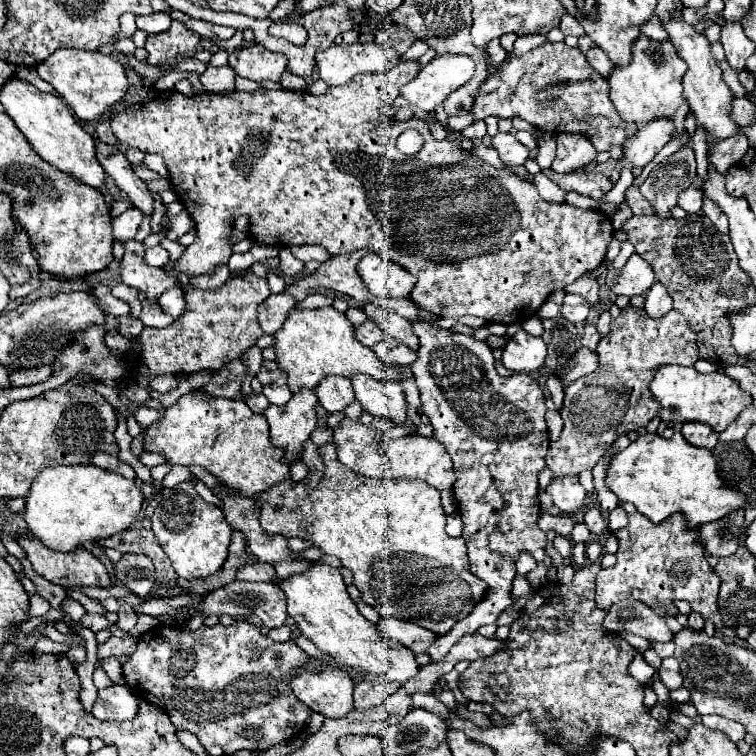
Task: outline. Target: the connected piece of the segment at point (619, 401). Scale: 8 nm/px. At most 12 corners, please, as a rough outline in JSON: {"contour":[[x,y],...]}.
{"contour":[[622,309],[598,371],[564,389],[554,477],[592,469],[658,413],[650,381],[694,365],[678,311]]}

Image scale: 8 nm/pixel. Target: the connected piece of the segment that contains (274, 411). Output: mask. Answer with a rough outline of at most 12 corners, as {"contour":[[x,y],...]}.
{"contour":[[298,391],[286,405],[266,407],[270,441],[300,457],[316,429],[314,391]]}

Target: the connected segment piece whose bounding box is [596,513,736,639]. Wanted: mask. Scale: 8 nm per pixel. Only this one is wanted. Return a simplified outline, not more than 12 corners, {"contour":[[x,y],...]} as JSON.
{"contour":[[630,515],[596,605],[672,601],[736,639],[718,613],[720,579],[682,515]]}

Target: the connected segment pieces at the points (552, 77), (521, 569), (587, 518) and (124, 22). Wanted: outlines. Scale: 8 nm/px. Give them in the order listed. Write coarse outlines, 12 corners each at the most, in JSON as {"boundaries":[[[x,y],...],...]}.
{"boundaries":[[[580,47],[506,59],[472,113],[588,135],[608,151],[638,131]],[[522,553],[516,567],[518,575],[534,571],[536,561],[530,553]],[[588,507],[584,523],[594,535],[608,537],[608,523],[596,507]],[[126,13],[120,17],[120,33],[114,37],[118,43],[136,31],[134,15]]]}

